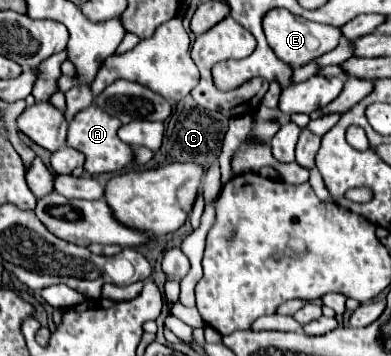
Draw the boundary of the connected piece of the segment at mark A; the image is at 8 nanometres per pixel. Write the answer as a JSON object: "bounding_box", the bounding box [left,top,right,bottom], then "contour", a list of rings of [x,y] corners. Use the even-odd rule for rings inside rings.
{"bounding_box":[68,103,134,175],"contour":[[[94,103],[90,107],[82,109],[80,113],[76,113],[74,119],[70,121],[70,127],[68,127],[68,145],[74,147],[74,149],[80,149],[84,153],[85,163],[83,167],[90,175],[122,171],[124,167],[128,167],[134,161],[132,147],[118,139],[120,125],[122,123],[118,121],[118,117],[110,117],[104,109],[100,109]]]}

